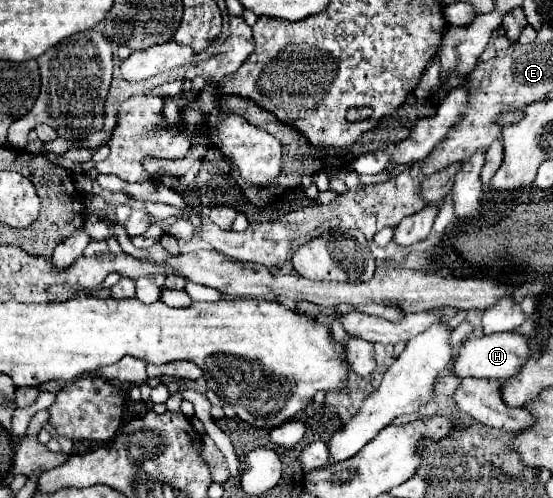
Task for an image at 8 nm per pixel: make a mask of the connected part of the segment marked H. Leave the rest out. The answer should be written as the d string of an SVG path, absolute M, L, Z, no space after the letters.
M513 332L489 334L489 336L481 336L481 338L467 338L461 344L461 350L457 352L451 370L457 378L471 376L471 378L503 380L503 378L511 378L513 374L517 374L527 358L529 358L529 338L527 336L519 336Z

